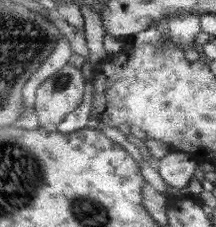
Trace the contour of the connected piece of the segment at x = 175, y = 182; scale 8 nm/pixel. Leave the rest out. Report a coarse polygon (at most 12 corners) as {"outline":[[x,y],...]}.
{"outline":[[177,150],[155,162],[165,185],[187,187],[197,167]]}

